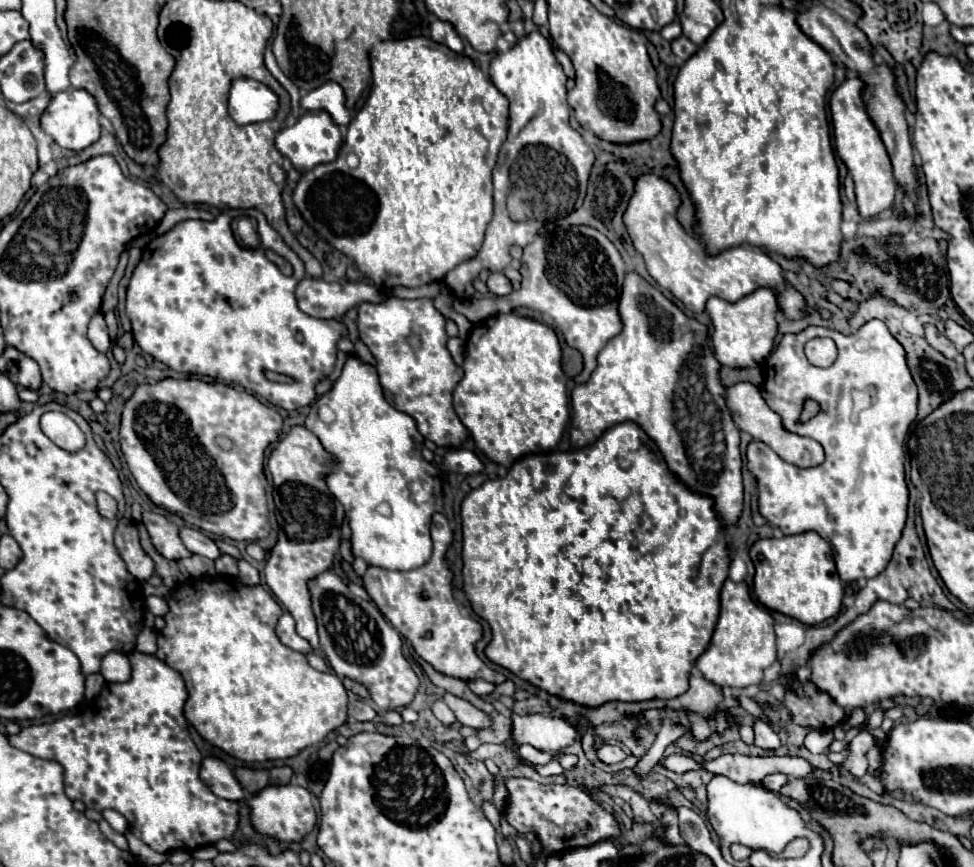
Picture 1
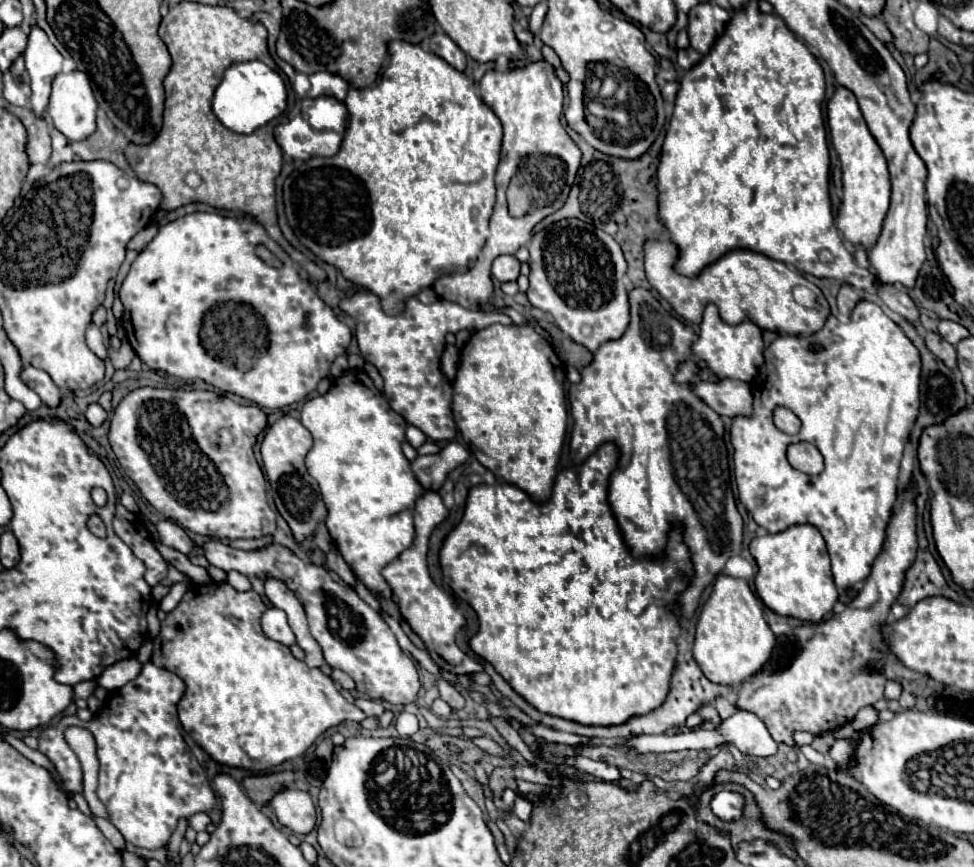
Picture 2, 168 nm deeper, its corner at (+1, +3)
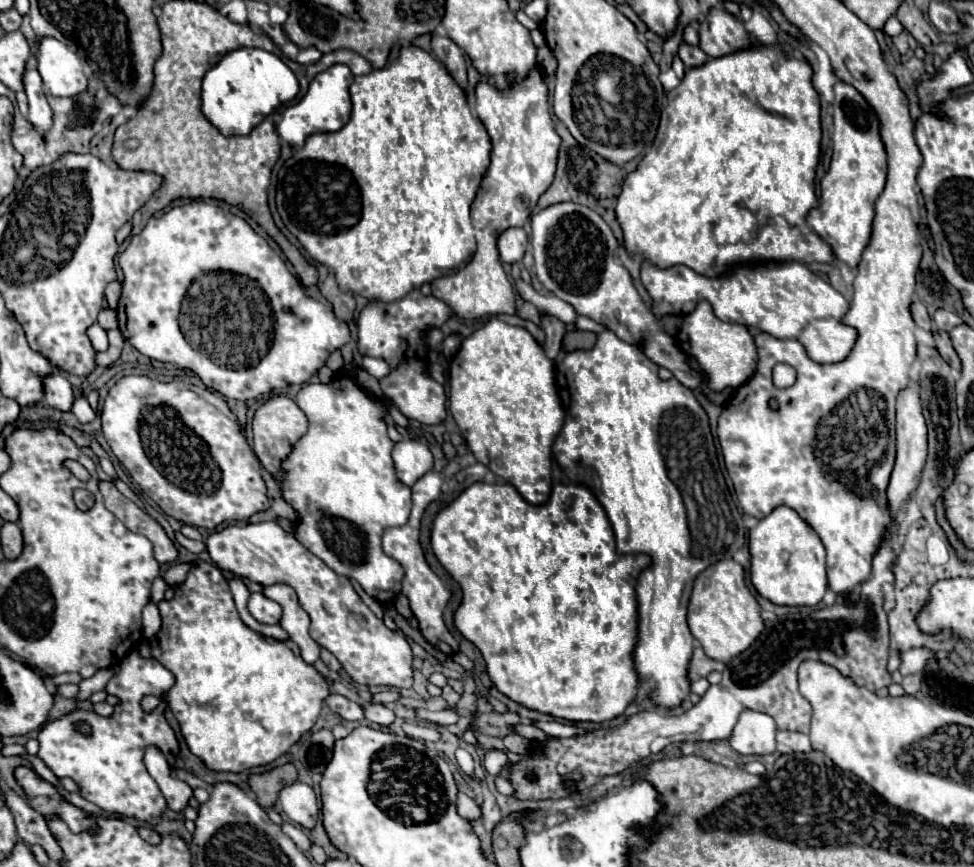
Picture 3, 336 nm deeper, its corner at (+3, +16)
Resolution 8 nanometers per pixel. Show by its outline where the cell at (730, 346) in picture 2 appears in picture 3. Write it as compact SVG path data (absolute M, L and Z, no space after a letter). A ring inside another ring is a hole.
M701 300L693 310L693 314L685 316L685 326L681 326L679 330L677 344L685 354L697 358L697 362L705 372L707 384L713 390L723 390L727 386L739 388L741 384L745 384L745 380L749 380L749 376L753 376L757 368L757 346L747 326L717 320L707 300Z

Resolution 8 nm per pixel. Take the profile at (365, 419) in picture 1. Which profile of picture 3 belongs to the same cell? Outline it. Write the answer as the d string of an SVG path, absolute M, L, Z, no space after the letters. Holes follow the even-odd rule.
M337 372L329 384L305 384L297 392L295 402L309 418L307 434L293 446L293 452L283 462L283 498L301 514L295 538L317 558L321 558L331 570L345 578L355 578L369 596L381 604L389 604L401 592L403 570L397 560L387 560L385 552L381 550L381 536L385 528L405 524L405 520L409 520L411 508L409 486L401 484L393 472L393 440L387 436L385 424L389 410L381 400L371 396L357 384L355 378L345 372Z

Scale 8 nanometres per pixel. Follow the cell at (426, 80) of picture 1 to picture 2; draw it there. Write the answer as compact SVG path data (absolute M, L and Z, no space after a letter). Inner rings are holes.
M393 41L389 45L389 61L383 71L381 81L375 87L363 89L349 88L345 105L349 116L349 127L345 133L345 139L341 143L341 149L337 155L329 159L319 159L311 157L309 161L301 161L295 165L291 175L285 179L285 191L283 191L283 201L285 201L285 215L289 221L289 227L297 235L297 239L315 253L321 261L337 267L343 277L355 285L365 287L373 295L379 297L381 309L387 315L397 315L403 311L405 301L413 295L417 295L421 289L431 287L437 277L451 273L455 269L465 269L469 263L473 263L479 255L479 251L485 245L487 239L487 223L491 217L491 209L495 203L495 185L493 177L497 171L499 163L499 149L501 149L501 137L503 129L499 125L499 119L487 105L477 95L477 85L465 77L465 73L453 69L447 61L441 57L423 51L419 45L403 43L403 41Z

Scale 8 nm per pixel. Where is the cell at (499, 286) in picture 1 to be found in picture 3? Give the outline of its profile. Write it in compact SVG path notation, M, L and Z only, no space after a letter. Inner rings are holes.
M523 228L505 230L497 240L497 250L499 250L501 262L505 262L505 264L519 262L525 254L525 242L527 242L527 234Z

